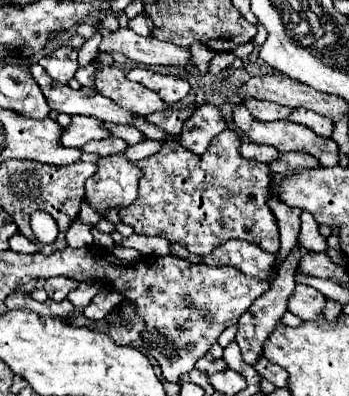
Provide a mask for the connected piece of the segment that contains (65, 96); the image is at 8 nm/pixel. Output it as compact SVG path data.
M30 65L30 73L36 79L36 83L40 85L48 105L52 109L56 109L58 113L88 115L88 117L96 117L100 121L110 121L110 123L130 123L136 117L100 93L74 91L68 85L56 83L54 79L50 79L50 75L40 65Z

